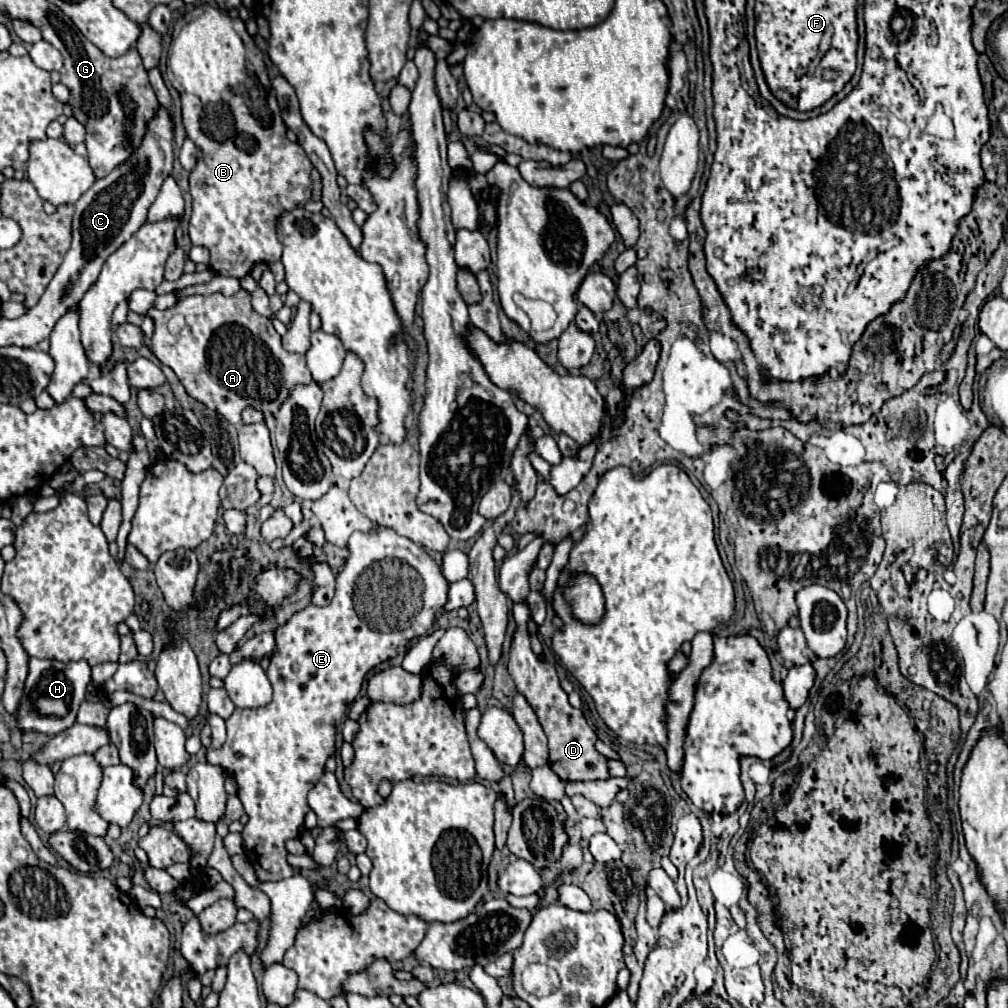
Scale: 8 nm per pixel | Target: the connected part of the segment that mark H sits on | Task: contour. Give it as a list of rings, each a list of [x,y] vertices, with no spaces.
[[[30,659],[30,673],[24,687],[24,699],[18,711],[18,729],[24,733],[38,731],[58,735],[64,729],[76,723],[76,713],[84,701],[86,687],[90,683],[88,663],[60,663],[60,661],[42,661]]]

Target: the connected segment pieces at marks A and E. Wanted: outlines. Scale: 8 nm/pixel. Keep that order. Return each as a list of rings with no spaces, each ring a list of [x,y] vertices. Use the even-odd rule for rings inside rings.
[[[238,291],[232,297],[224,297],[222,293],[212,293],[212,295],[192,295],[182,299],[176,307],[160,311],[152,307],[146,317],[154,321],[154,335],[150,339],[150,351],[160,359],[160,363],[172,367],[172,371],[178,375],[180,383],[186,387],[188,395],[194,397],[196,401],[204,403],[208,409],[218,411],[224,419],[230,423],[238,425],[240,423],[240,413],[244,407],[256,407],[264,413],[276,413],[280,403],[288,397],[288,391],[296,383],[310,383],[312,375],[306,367],[304,355],[288,353],[282,343],[280,335],[272,327],[272,321],[268,317],[262,317],[256,313],[250,305],[250,295],[246,291]],[[174,313],[184,317],[184,327],[178,333],[172,333],[168,329],[170,319]]]
[[[380,529],[372,535],[364,535],[360,531],[356,531],[350,541],[348,541],[348,549],[350,549],[350,557],[346,559],[346,565],[344,569],[338,573],[336,577],[336,595],[332,599],[332,603],[328,607],[316,607],[316,605],[308,605],[306,609],[298,611],[284,627],[278,627],[276,629],[276,645],[278,645],[278,651],[276,655],[270,657],[270,667],[266,671],[272,687],[274,687],[274,695],[272,695],[272,701],[266,705],[266,707],[260,707],[260,709],[236,709],[232,713],[230,719],[226,719],[226,729],[228,729],[228,737],[224,741],[224,745],[220,749],[208,749],[206,753],[206,759],[208,763],[214,763],[214,765],[220,765],[224,767],[238,783],[238,797],[244,805],[244,811],[246,815],[250,817],[250,821],[246,823],[244,831],[242,831],[242,837],[244,837],[244,849],[246,849],[246,855],[256,871],[256,877],[258,881],[266,883],[266,881],[280,881],[280,879],[286,879],[290,875],[296,875],[298,871],[294,867],[290,867],[290,863],[286,861],[286,841],[288,839],[296,839],[300,837],[300,827],[304,825],[304,817],[306,813],[310,811],[310,805],[306,801],[308,797],[308,791],[316,785],[316,779],[320,779],[320,775],[324,773],[324,765],[326,765],[326,759],[334,753],[336,749],[336,725],[342,721],[342,717],[348,713],[348,707],[352,705],[352,701],[356,699],[356,695],[360,693],[360,687],[364,683],[364,677],[370,669],[374,669],[376,665],[380,665],[382,661],[388,661],[392,657],[396,657],[398,653],[402,653],[406,649],[406,645],[410,643],[410,639],[426,633],[432,625],[434,625],[434,619],[436,619],[436,611],[440,611],[446,603],[446,593],[448,593],[448,581],[442,577],[440,573],[440,567],[432,561],[432,557],[416,543],[412,543],[410,539],[398,535],[396,531],[392,529]]]

